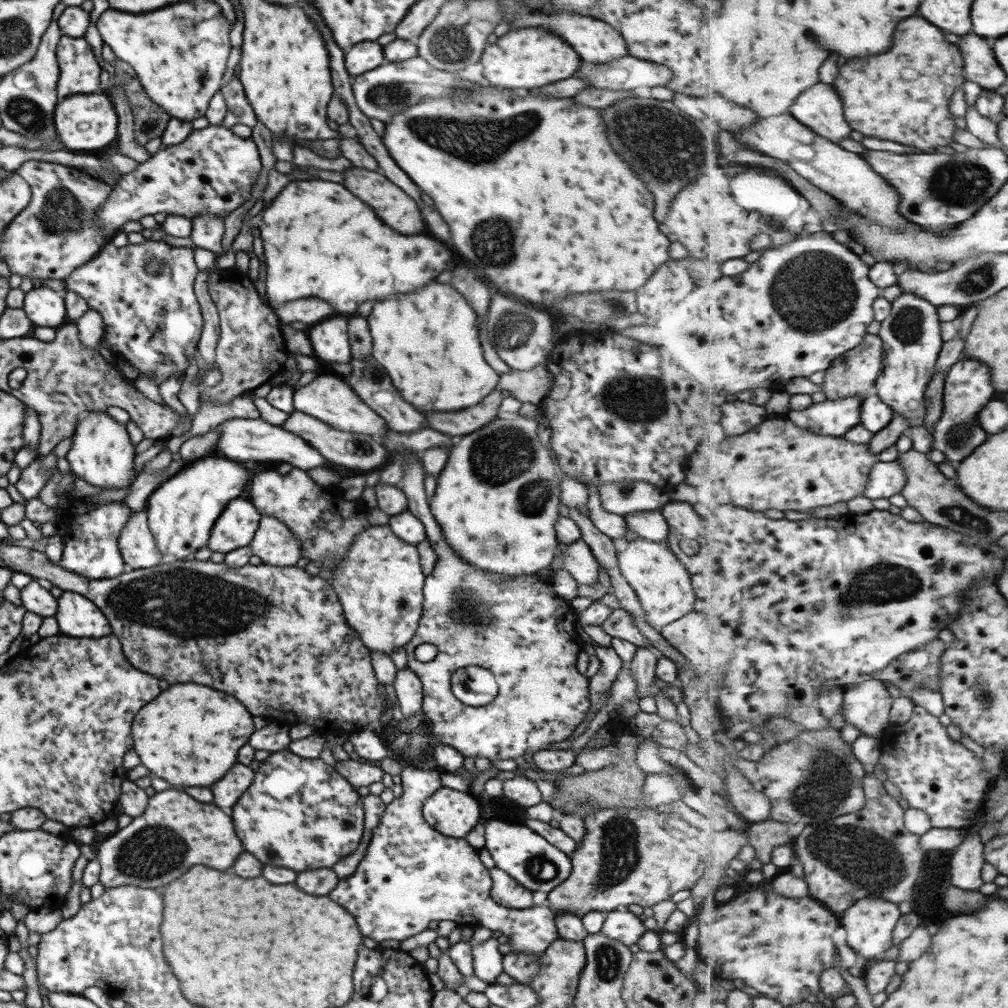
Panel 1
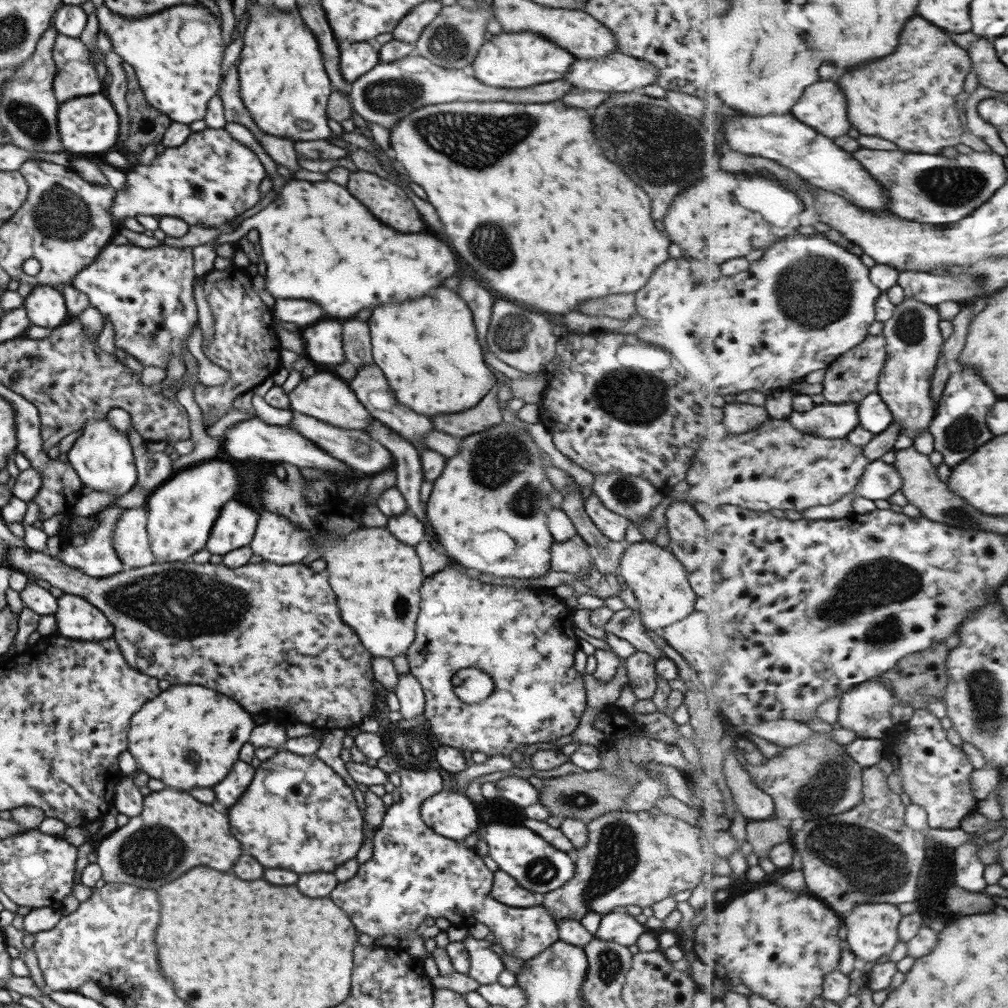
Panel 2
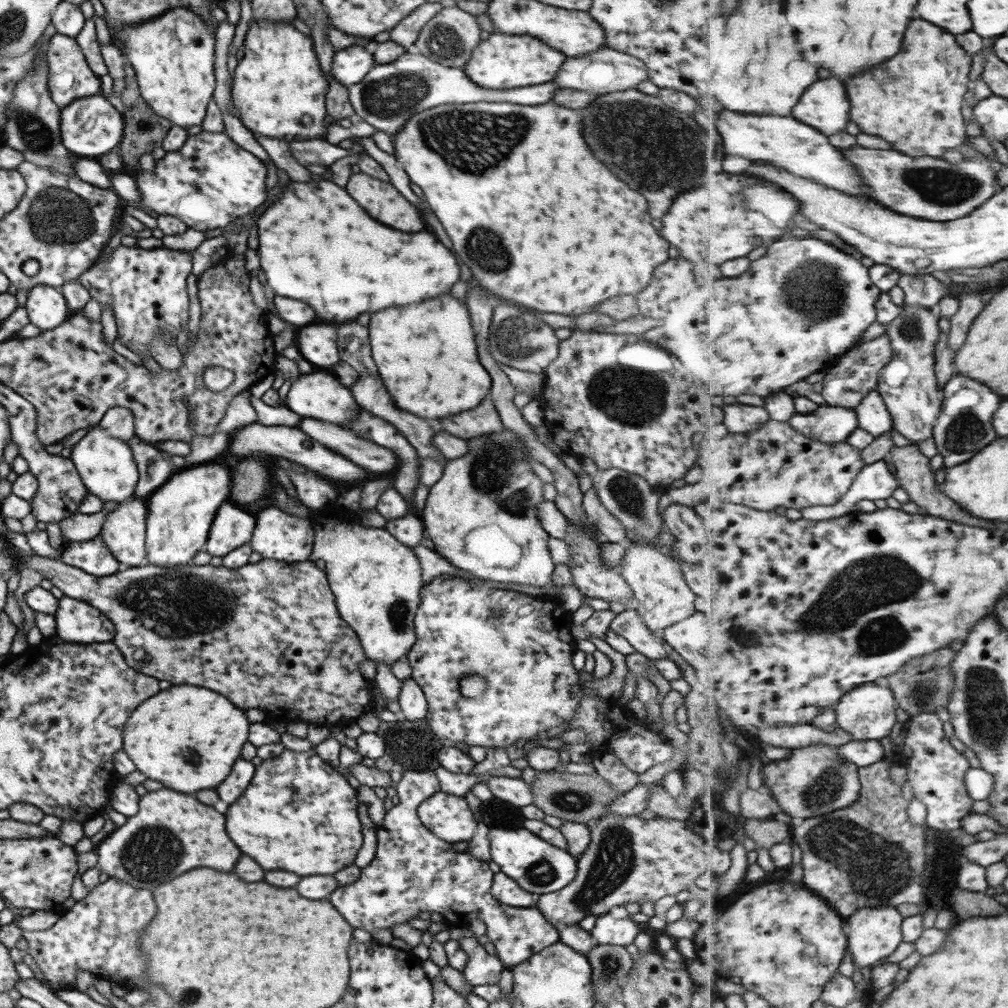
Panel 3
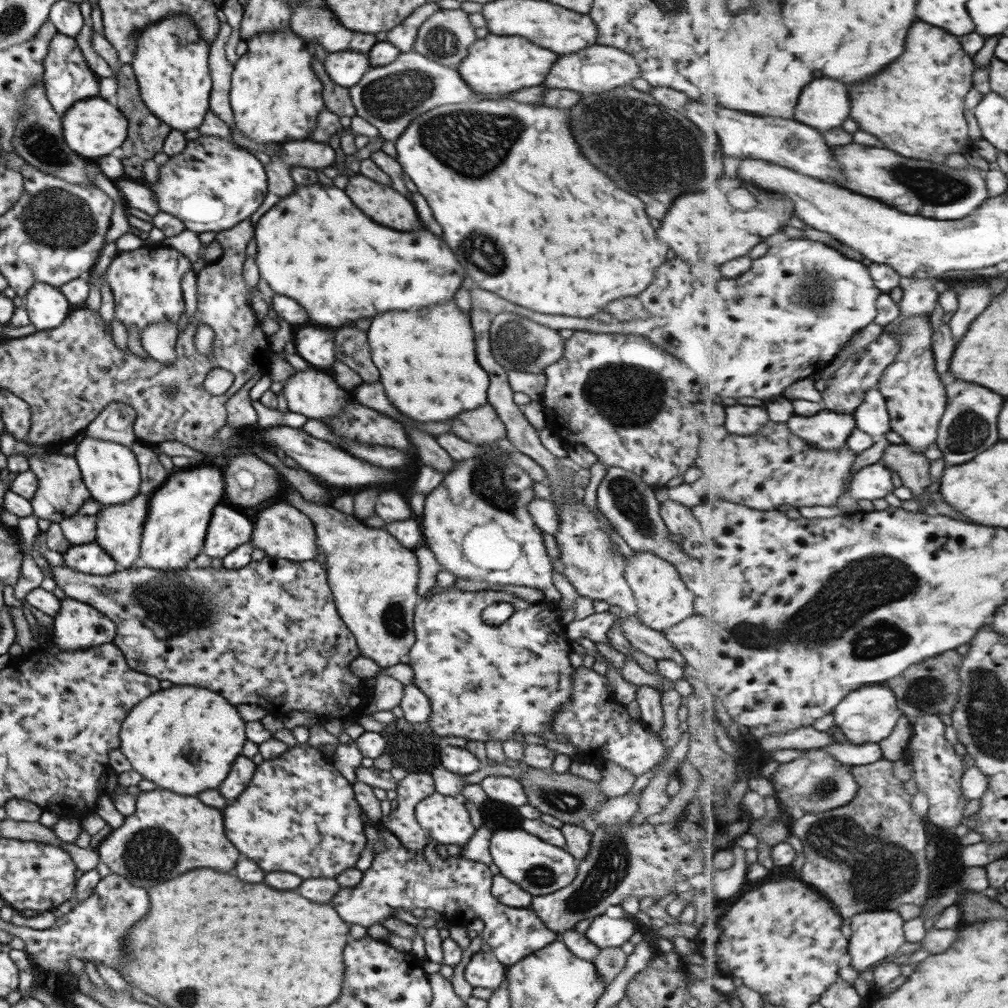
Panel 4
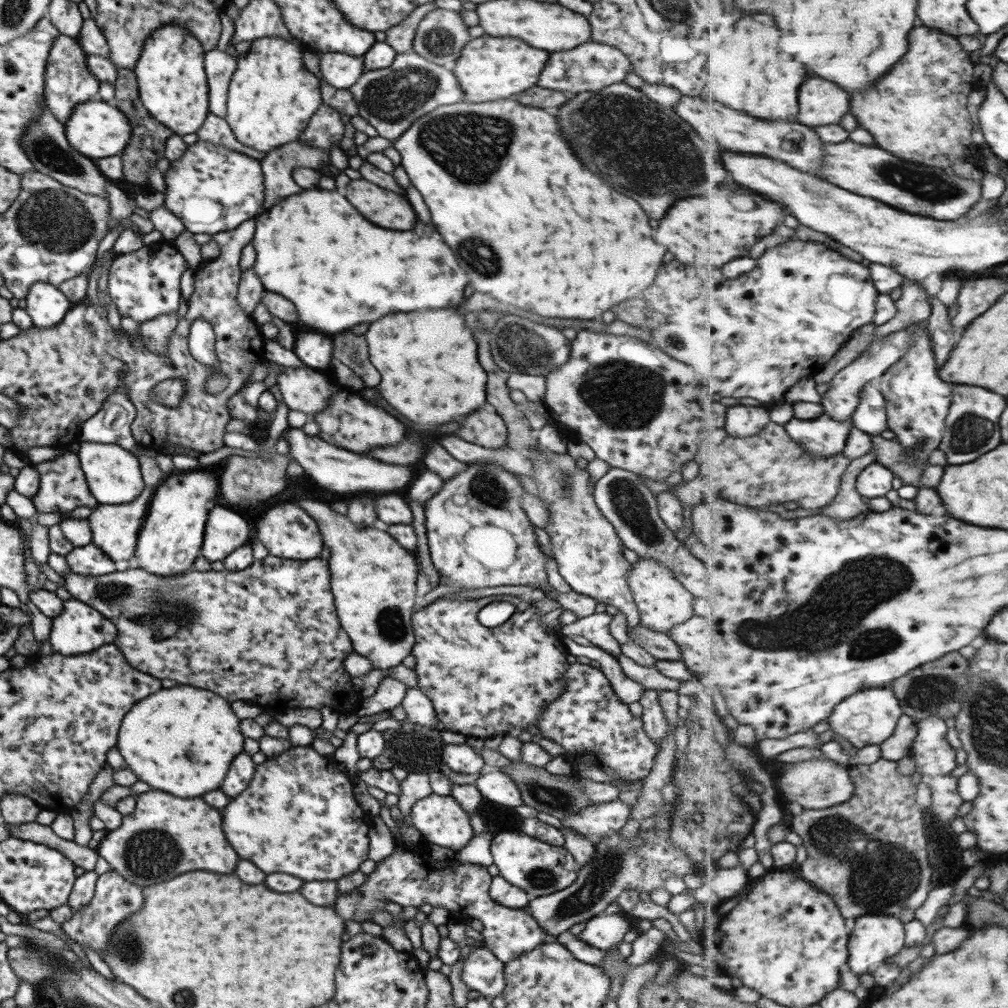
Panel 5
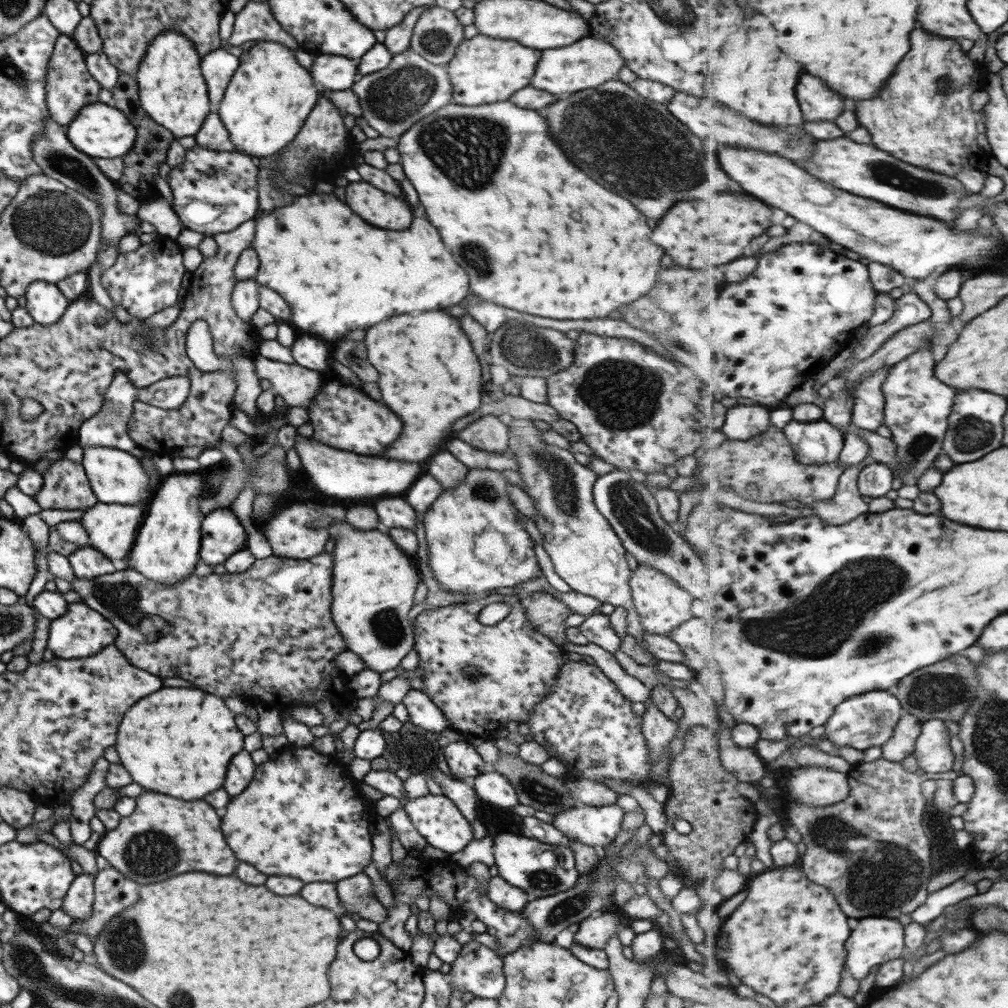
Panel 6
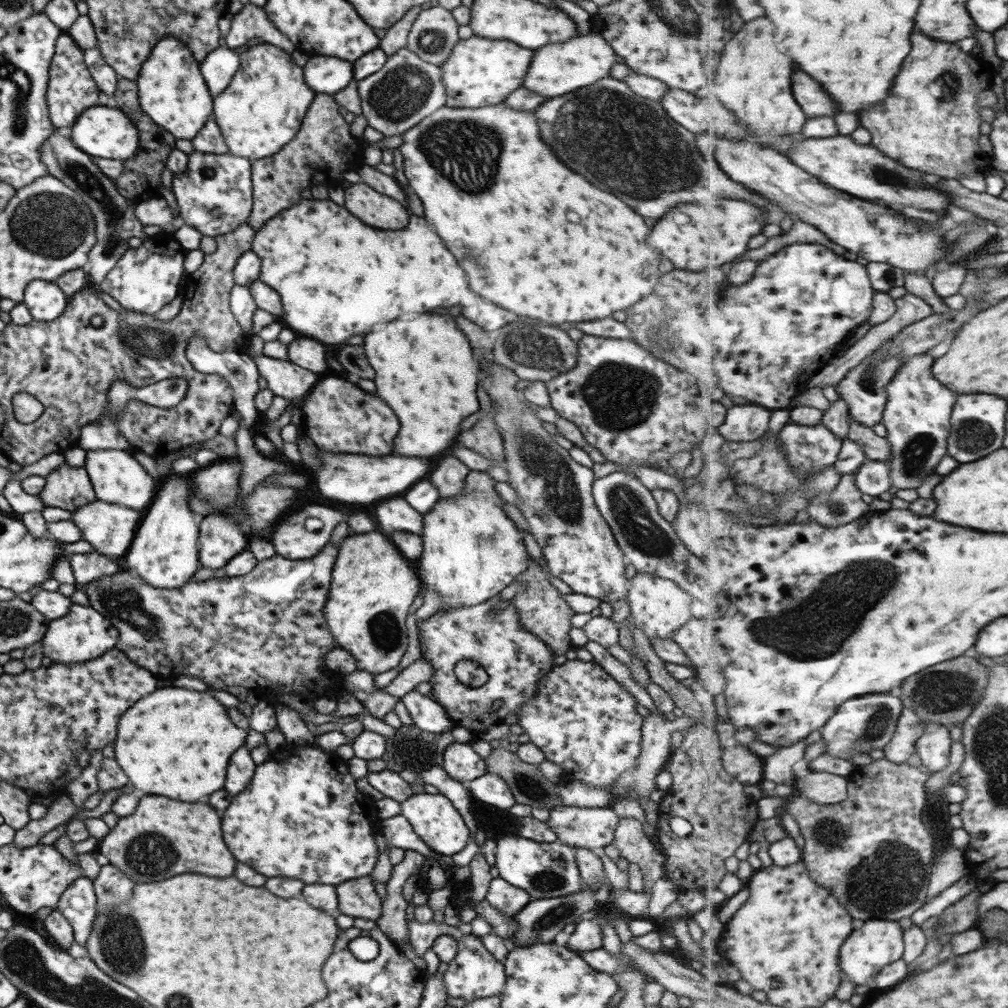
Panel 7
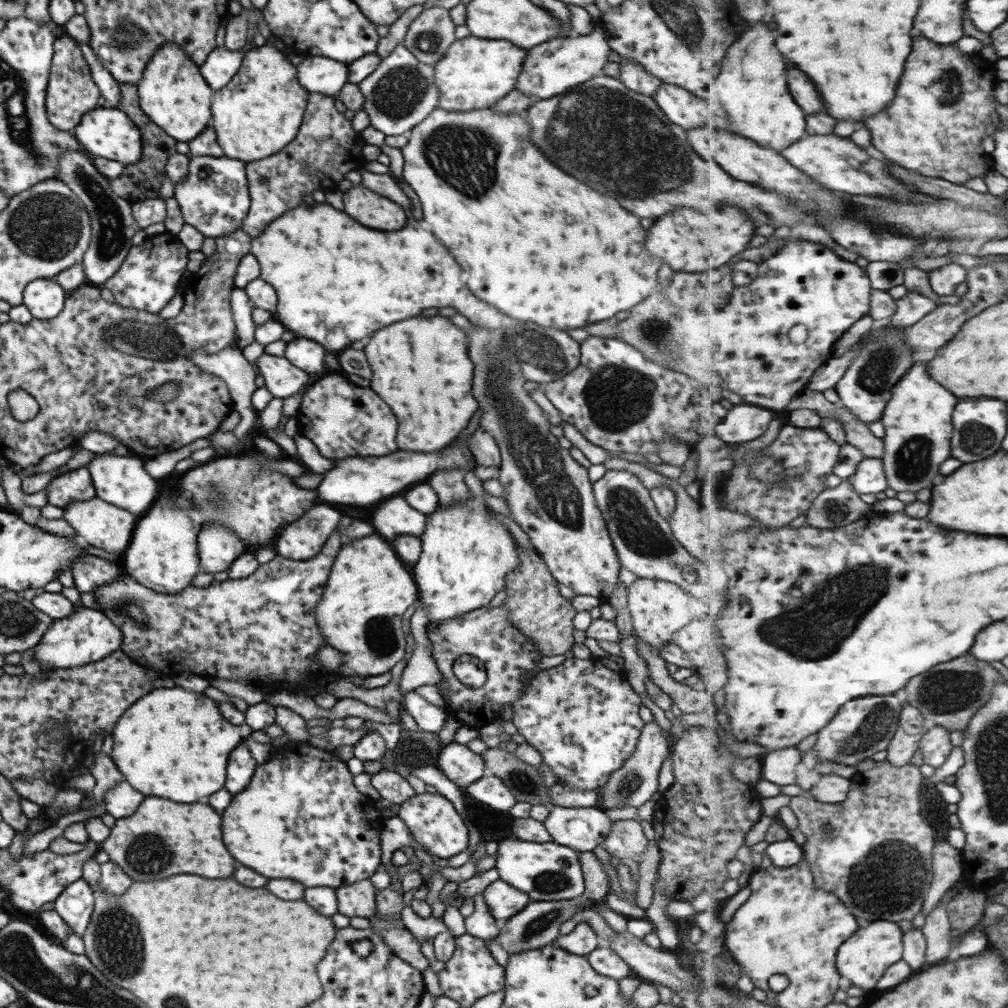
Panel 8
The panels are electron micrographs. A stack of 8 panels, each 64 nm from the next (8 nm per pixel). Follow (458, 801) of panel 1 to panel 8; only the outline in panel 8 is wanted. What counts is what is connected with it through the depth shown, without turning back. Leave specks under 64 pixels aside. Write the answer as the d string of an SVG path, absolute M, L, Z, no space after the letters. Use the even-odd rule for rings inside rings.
M438 792L415 794L399 805L397 815L406 823L414 840L438 863L446 863L449 858L467 849L468 829L463 818L456 812L455 806Z

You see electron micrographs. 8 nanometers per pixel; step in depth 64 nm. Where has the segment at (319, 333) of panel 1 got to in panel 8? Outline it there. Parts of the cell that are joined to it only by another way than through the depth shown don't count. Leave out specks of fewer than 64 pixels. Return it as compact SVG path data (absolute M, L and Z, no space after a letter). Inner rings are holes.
M297 337L287 342L283 357L287 358L300 370L313 375L327 369L327 365L324 362L326 349L321 344L314 342L313 339Z

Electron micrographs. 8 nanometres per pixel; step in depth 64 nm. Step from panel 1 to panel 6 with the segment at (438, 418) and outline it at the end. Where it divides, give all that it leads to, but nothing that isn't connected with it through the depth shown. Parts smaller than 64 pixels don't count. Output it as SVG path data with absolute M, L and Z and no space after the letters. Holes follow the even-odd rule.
M499 413L486 414L468 424L456 436L472 446L491 453L504 453L508 448L509 428Z

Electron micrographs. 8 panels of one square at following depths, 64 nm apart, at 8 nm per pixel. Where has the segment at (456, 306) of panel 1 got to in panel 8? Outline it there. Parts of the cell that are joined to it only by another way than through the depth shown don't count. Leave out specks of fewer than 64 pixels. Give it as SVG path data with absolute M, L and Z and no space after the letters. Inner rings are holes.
M416 316L374 332L366 344L374 378L370 388L398 418L398 448L408 452L436 452L446 448L478 410L472 396L474 364L468 358L464 332L442 316Z

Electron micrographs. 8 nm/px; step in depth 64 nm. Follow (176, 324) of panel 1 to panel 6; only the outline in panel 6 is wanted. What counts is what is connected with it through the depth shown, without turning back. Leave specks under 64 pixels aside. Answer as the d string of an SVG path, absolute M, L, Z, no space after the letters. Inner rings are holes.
M158 235L150 244L136 251L120 253L116 262L101 275L101 283L118 306L135 318L150 318L153 314L174 306L183 293L181 282L186 272L183 249L176 240Z

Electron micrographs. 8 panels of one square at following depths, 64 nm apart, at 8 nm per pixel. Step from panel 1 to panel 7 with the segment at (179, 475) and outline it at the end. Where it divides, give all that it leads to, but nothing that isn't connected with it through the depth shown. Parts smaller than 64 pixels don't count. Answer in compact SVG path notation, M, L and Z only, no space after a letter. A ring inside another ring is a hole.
M170 478L155 492L150 506L143 512L135 540L127 550L123 568L142 577L154 588L182 588L199 569L199 524L188 507L191 486L188 478Z

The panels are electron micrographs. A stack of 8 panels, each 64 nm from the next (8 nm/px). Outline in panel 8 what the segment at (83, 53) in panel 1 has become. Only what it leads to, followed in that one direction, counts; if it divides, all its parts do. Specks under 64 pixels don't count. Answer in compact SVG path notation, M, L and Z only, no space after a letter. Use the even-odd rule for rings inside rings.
M68 35L57 37L54 41L53 59L45 96L46 114L50 124L60 131L72 131L80 124L86 112L98 107L100 95L101 92L92 80L88 63L83 57L78 42Z

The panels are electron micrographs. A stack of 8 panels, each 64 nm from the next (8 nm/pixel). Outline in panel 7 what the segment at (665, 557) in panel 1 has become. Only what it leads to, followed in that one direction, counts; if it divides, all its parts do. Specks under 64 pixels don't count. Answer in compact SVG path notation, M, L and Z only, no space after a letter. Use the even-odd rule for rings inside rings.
M637 572L629 583L627 602L630 616L634 618L636 628L644 632L650 640L656 637L672 638L694 616L696 602L673 580L657 577L650 573Z

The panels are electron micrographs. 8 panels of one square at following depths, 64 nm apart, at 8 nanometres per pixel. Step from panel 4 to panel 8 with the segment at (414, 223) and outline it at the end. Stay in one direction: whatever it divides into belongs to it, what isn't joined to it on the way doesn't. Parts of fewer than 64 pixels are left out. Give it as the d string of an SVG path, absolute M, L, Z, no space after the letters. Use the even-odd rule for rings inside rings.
M364 185L343 186L344 212L348 212L360 224L382 230L398 230L406 226L406 212L392 200L374 194Z

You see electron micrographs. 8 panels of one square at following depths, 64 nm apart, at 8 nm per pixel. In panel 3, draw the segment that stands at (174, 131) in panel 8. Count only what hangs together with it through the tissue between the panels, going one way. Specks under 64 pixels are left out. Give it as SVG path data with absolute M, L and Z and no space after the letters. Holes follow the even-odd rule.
M189 8L170 9L159 18L120 29L119 40L123 42L121 52L135 70L137 83L146 104L158 116L166 118L174 126L188 129L190 126L203 124L208 104L213 100L213 92L216 88L214 66L216 35L202 17Z

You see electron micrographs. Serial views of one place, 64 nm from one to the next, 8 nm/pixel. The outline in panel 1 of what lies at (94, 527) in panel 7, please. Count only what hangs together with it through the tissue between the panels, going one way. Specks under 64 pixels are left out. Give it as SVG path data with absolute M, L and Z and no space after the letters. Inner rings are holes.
M146 508L133 511L118 537L118 548L124 559L125 572L152 568L162 562L163 554L147 523Z

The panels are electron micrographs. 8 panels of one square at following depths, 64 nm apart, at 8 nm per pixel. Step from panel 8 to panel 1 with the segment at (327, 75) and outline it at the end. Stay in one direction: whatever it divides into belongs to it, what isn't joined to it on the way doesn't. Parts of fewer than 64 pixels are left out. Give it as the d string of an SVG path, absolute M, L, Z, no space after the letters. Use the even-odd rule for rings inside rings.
M364 41L345 50L345 65L352 77L374 70L384 62L385 52L378 41Z

